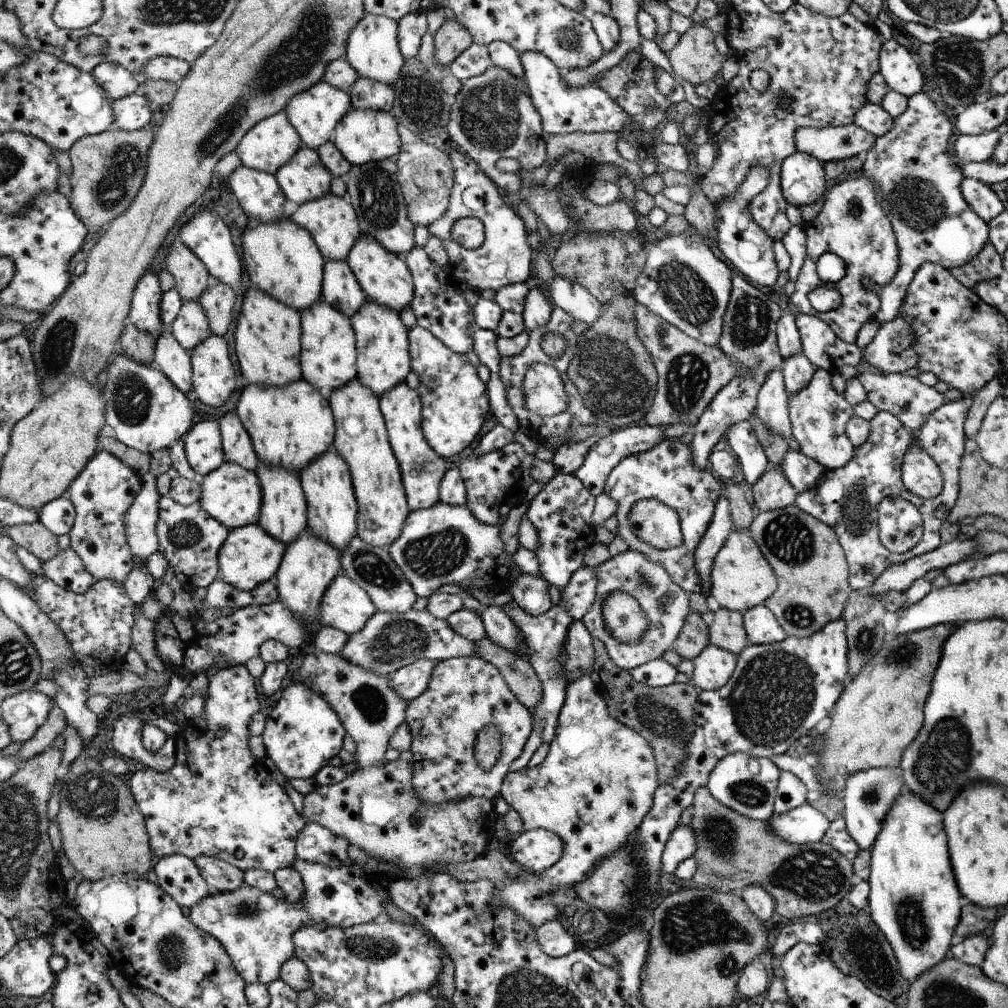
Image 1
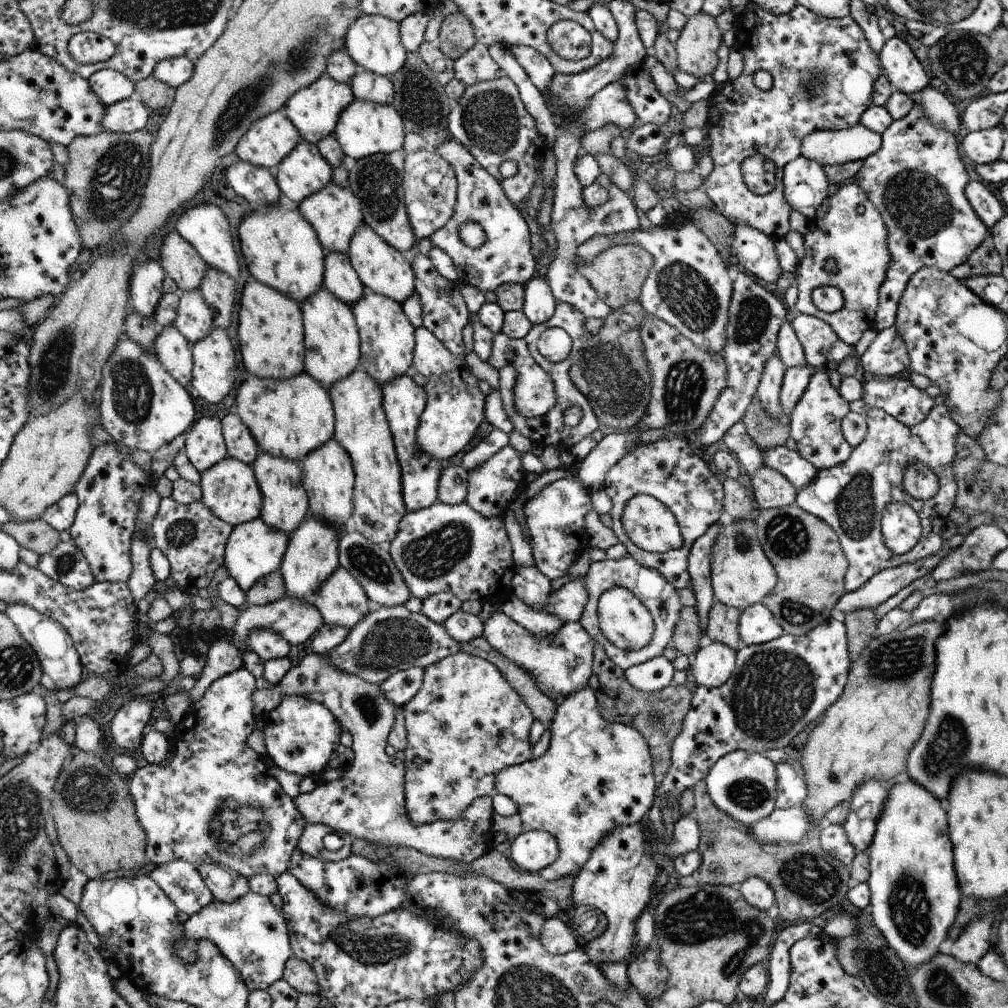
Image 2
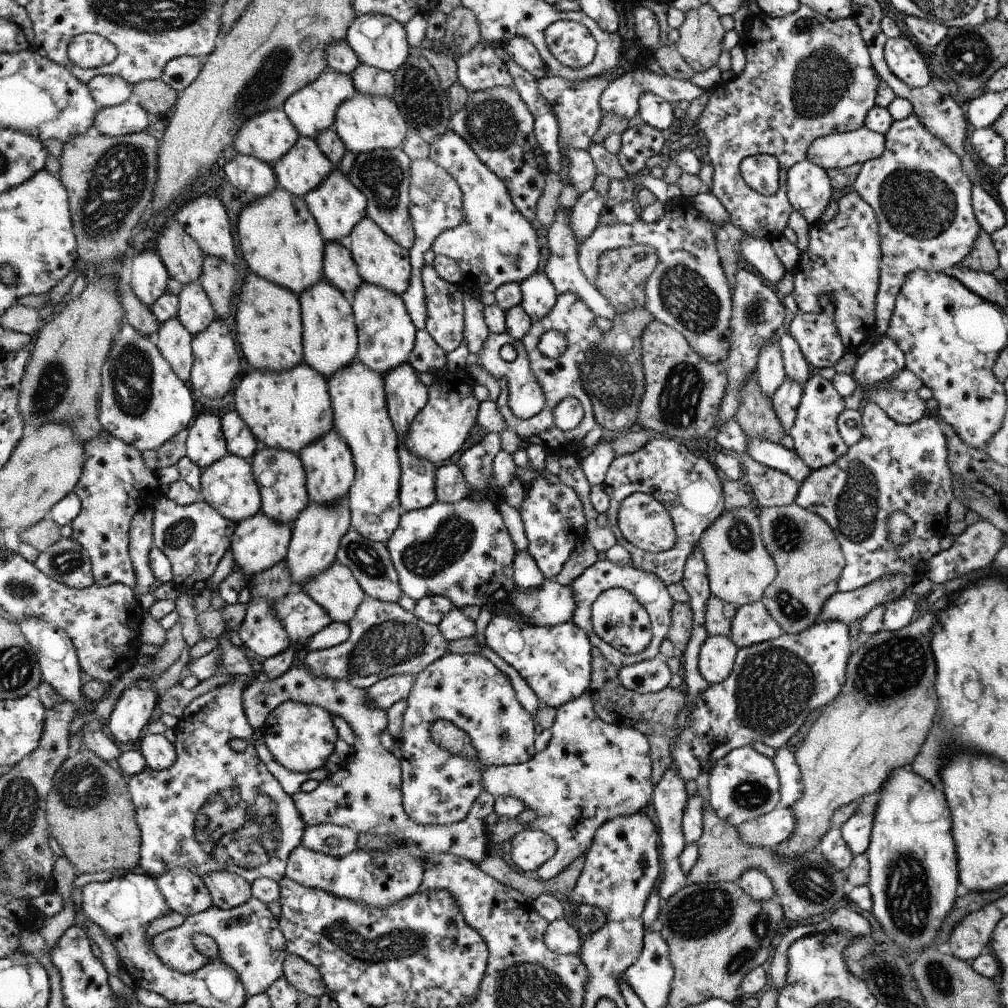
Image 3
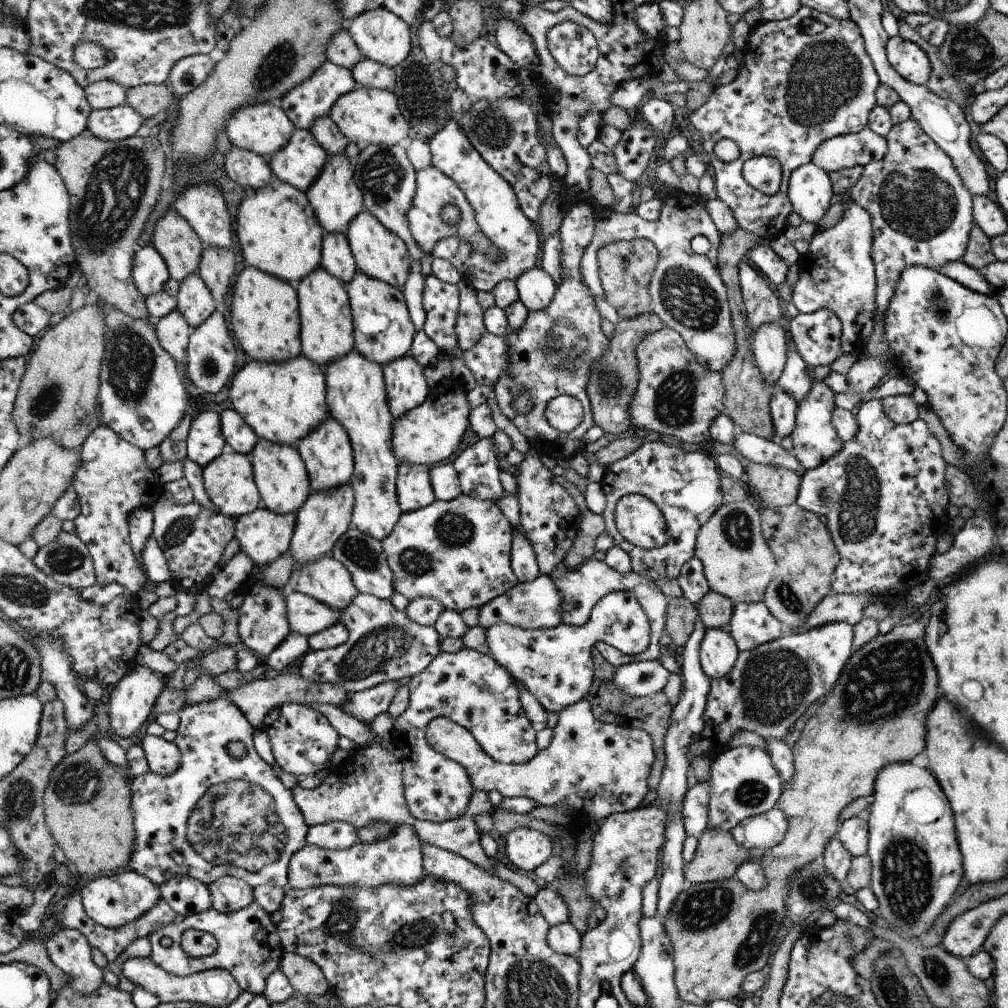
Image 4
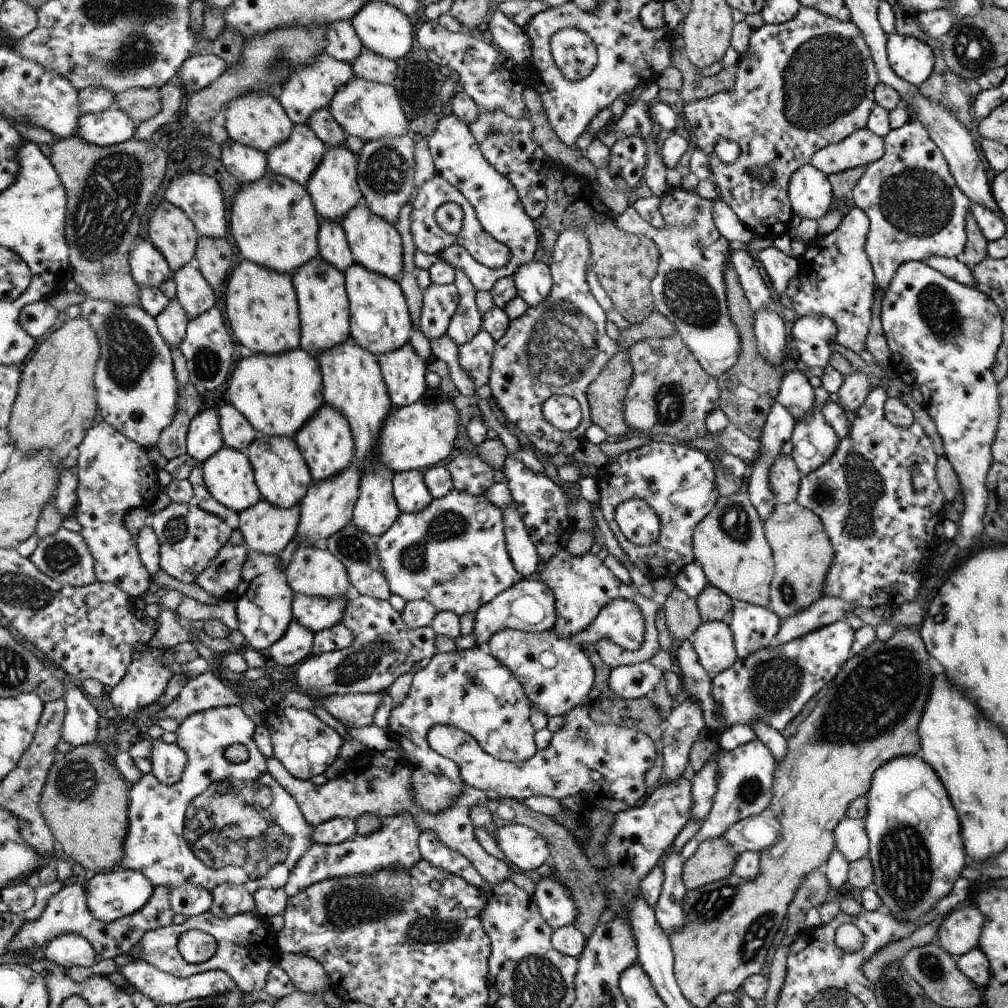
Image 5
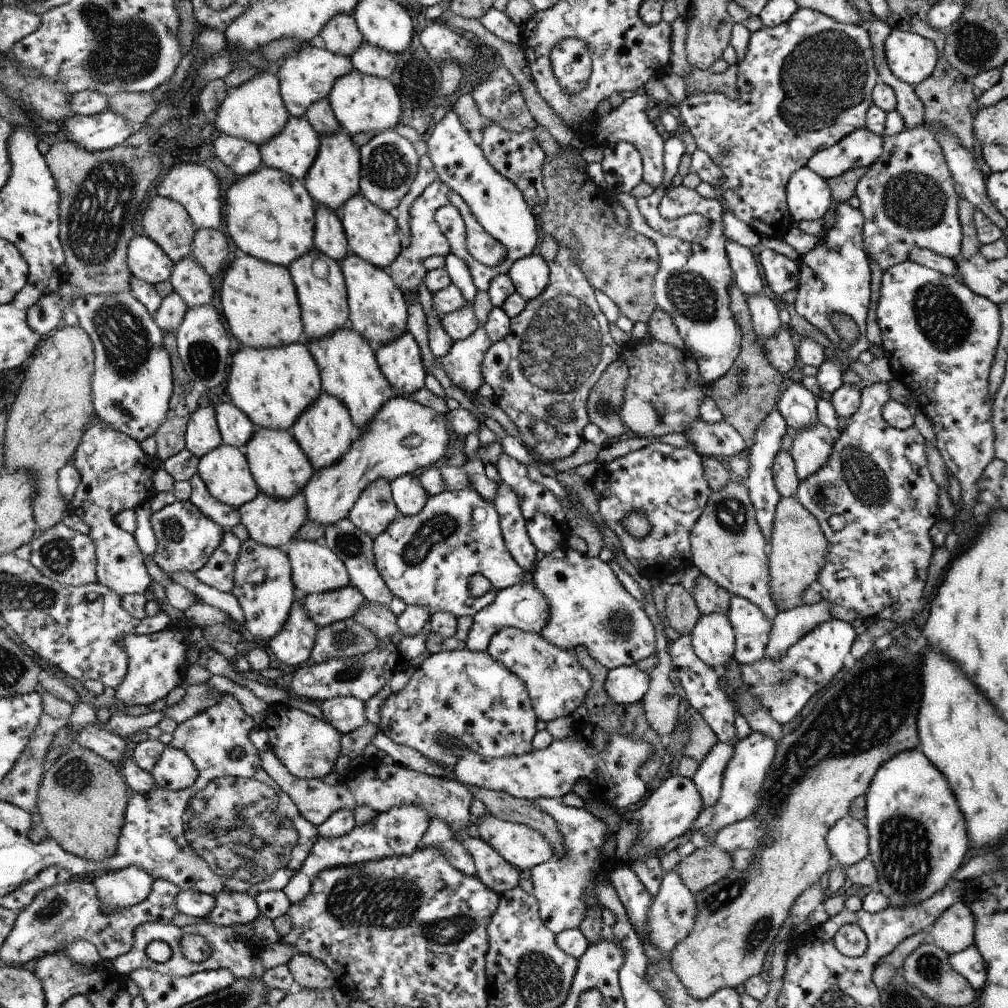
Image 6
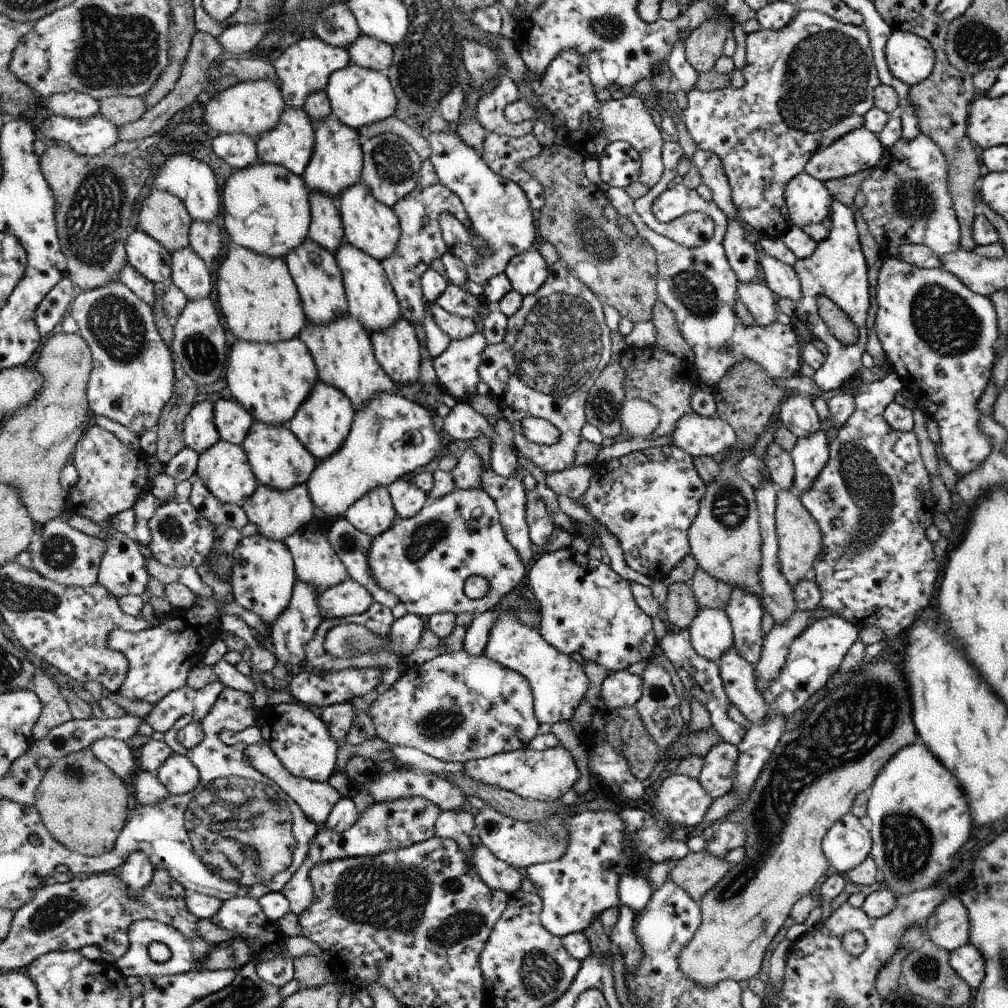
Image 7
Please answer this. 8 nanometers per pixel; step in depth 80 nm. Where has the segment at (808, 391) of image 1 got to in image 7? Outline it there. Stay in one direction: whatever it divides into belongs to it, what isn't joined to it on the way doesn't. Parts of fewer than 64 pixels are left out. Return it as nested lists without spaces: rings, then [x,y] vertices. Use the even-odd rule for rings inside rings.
[[[827,428],[809,437],[797,440],[791,451],[795,466],[795,476],[792,491],[794,494],[804,494],[813,485],[830,460],[830,441],[832,431]]]

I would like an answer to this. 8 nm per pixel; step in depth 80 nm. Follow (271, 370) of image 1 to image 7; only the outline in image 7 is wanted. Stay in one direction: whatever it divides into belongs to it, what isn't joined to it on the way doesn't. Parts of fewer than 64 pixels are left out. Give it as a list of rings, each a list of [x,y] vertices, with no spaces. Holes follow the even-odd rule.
[[[238,246],[229,248],[216,273],[216,292],[226,324],[234,336],[242,340],[275,343],[297,337],[306,326],[304,303],[300,302],[297,283],[288,272],[288,263],[282,257],[271,257]]]

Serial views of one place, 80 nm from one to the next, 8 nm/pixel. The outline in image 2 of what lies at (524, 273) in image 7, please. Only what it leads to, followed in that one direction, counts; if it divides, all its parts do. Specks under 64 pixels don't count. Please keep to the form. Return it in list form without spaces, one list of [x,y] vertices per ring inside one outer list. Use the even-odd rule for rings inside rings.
[[[543,274],[531,278],[525,286],[524,314],[532,324],[549,320],[556,312],[557,298]]]

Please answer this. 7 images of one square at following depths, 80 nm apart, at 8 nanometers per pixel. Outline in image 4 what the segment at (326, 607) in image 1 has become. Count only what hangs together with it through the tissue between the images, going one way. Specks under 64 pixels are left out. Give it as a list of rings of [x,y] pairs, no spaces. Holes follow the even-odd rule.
[[[331,554],[314,562],[295,565],[288,580],[288,590],[306,594],[338,614],[348,610],[358,591],[348,568]]]

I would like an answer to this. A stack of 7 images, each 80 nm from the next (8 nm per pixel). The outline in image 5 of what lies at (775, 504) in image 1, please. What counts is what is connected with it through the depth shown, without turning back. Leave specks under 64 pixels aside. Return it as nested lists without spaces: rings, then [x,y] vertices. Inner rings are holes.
[[[780,454],[769,473],[771,489],[778,503],[796,501],[802,474],[791,455]]]

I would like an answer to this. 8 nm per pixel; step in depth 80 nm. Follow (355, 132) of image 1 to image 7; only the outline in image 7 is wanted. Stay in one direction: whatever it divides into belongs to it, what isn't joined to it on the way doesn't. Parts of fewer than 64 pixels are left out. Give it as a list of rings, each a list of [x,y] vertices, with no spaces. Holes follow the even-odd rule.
[[[353,62],[346,68],[338,70],[334,78],[330,78],[330,90],[325,91],[332,114],[356,130],[365,124],[372,124],[394,115],[397,108],[397,95],[388,75],[382,71],[358,66]]]

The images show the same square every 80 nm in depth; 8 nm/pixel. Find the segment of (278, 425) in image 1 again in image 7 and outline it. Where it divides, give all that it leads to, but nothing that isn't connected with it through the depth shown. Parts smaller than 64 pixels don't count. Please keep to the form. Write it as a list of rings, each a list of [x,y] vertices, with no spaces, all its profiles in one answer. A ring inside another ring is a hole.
[[[298,337],[275,343],[259,343],[239,338],[233,344],[229,356],[226,380],[232,396],[253,415],[254,422],[287,425],[316,384],[319,375],[316,369],[309,347]]]

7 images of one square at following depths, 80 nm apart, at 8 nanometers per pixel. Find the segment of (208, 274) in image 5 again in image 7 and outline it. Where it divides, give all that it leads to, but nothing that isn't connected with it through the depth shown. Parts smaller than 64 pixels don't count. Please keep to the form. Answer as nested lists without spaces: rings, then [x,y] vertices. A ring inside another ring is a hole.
[[[193,220],[189,230],[189,246],[206,264],[212,264],[222,252],[220,227],[215,222]]]

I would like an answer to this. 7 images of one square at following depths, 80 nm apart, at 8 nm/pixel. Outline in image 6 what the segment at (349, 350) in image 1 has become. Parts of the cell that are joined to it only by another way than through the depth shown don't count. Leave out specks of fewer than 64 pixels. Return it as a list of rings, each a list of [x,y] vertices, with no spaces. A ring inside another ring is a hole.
[[[312,246],[312,249],[295,258],[289,265],[302,303],[304,342],[308,344],[311,340],[328,336],[346,327],[349,324],[348,287],[345,285],[340,262]]]

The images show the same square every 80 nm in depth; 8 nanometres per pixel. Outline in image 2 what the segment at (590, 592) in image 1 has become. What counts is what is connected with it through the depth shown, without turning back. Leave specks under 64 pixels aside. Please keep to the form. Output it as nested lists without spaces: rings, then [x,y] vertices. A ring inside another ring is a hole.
[[[578,577],[575,581],[566,583],[558,590],[551,590],[545,607],[539,613],[554,615],[563,623],[578,621],[589,600],[583,585],[583,578]]]

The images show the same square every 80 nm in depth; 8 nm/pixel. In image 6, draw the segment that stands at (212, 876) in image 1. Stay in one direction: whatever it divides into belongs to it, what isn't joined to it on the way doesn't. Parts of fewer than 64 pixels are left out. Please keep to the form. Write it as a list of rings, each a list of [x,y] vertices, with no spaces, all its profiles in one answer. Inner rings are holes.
[[[220,893],[215,896],[217,906],[209,914],[210,922],[223,927],[251,928],[253,922],[262,915],[257,899],[246,893]]]

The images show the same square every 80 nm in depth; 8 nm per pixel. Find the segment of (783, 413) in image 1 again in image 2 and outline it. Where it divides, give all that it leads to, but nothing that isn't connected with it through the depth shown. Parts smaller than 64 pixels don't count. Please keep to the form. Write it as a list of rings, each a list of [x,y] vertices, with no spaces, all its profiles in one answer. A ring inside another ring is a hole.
[[[774,353],[764,363],[756,395],[761,400],[766,412],[775,419],[787,420],[779,401],[780,389],[787,367]]]

